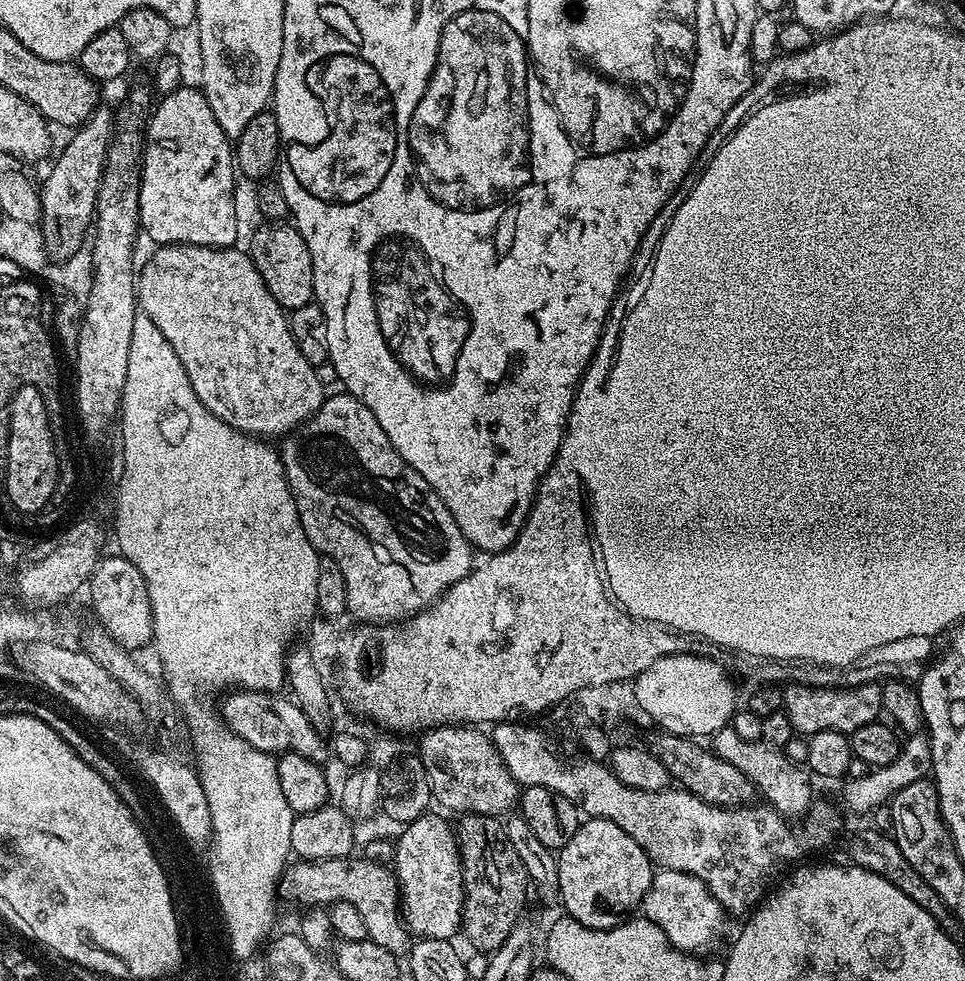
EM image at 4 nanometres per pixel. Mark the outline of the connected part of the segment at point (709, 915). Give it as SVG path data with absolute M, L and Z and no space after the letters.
M660 868L652 877L652 885L644 895L643 915L666 934L668 943L681 952L704 954L724 932L726 913L710 890L697 876L673 868Z

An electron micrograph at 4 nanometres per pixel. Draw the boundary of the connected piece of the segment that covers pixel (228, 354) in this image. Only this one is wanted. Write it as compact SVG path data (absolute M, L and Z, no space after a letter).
M165 244L157 247L153 257L150 258L150 262L146 263L139 269L138 272L138 304L142 309L143 315L150 318L150 322L154 322L154 326L158 326L158 330L162 330L162 338L166 338L166 342L170 342L170 346L174 350L174 354L178 354L178 362L182 362L182 370L186 370L186 378L190 382L190 386L194 390L194 394L202 402L202 406L210 414L214 414L222 422L226 422L231 428L237 428L240 432L247 432L250 436L257 438L269 438L268 436L284 436L296 431L305 420L310 419L320 407L324 405L326 399L326 391L320 385L320 372L315 367L312 367L310 362L302 356L302 351L296 345L294 340L294 334L291 333L291 326L289 324L289 317L286 315L285 309L281 308L279 302L274 298L274 294L270 294L270 290L266 290L266 282L262 282L262 274L258 274L258 270L254 266L251 255L247 251L239 252L239 247L233 246L231 248L207 248L206 246L198 246L197 244Z

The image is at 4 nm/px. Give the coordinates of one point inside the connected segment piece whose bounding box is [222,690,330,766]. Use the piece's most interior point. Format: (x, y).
(277, 726)

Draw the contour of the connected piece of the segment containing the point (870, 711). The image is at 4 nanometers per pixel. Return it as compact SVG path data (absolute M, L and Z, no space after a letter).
M792 684L783 689L784 702L783 712L787 714L792 723L793 729L797 733L804 732L805 737L814 735L822 730L834 730L850 734L854 730L858 730L860 726L866 726L870 722L874 722L881 715L884 703L882 702L882 688L876 684L860 684L857 688L853 686L817 686L818 688L807 688L804 684Z

